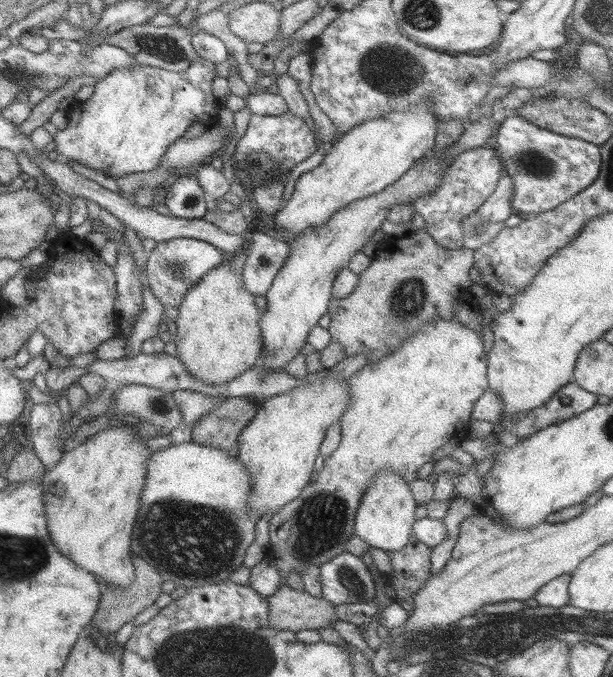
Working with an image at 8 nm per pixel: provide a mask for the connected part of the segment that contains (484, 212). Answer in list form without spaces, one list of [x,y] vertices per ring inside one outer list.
[[[503,175],[495,190],[477,207],[474,212],[485,222],[503,222],[511,214],[511,178]]]

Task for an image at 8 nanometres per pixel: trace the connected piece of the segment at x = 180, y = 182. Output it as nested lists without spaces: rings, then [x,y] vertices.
[[[191,175],[181,176],[169,186],[163,204],[169,215],[187,220],[201,219],[207,208],[203,190]]]

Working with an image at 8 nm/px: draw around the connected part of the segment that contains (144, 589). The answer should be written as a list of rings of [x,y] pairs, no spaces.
[[[132,555],[132,565],[134,570],[133,581],[127,587],[105,587],[101,590],[101,600],[94,618],[89,622],[89,626],[94,625],[105,637],[115,634],[123,624],[133,621],[133,618],[143,609],[153,605],[156,598],[162,593],[160,586],[163,582],[161,575],[149,563],[143,559]]]

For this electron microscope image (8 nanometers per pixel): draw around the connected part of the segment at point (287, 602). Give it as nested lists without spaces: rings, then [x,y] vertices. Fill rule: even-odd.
[[[287,584],[279,585],[266,600],[267,625],[278,631],[317,631],[317,628],[331,627],[331,623],[336,622],[333,605],[321,597],[313,597],[305,591],[291,589]]]

